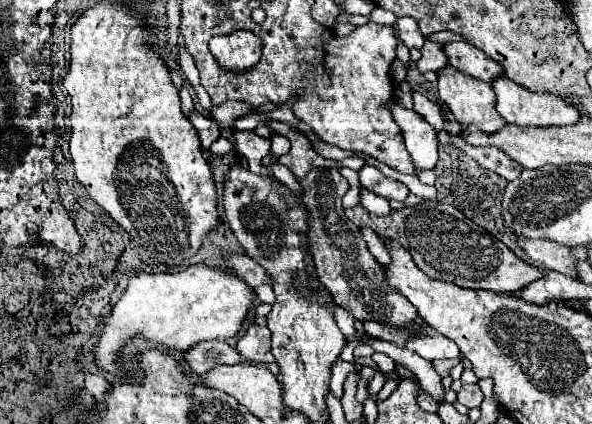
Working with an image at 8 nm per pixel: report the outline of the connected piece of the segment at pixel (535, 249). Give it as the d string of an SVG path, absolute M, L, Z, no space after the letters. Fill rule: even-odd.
M516 237L516 241L536 265L550 271L564 273L568 277L576 277L574 271L576 259L568 247L556 245L556 241L540 241L540 239L526 239L526 237Z

